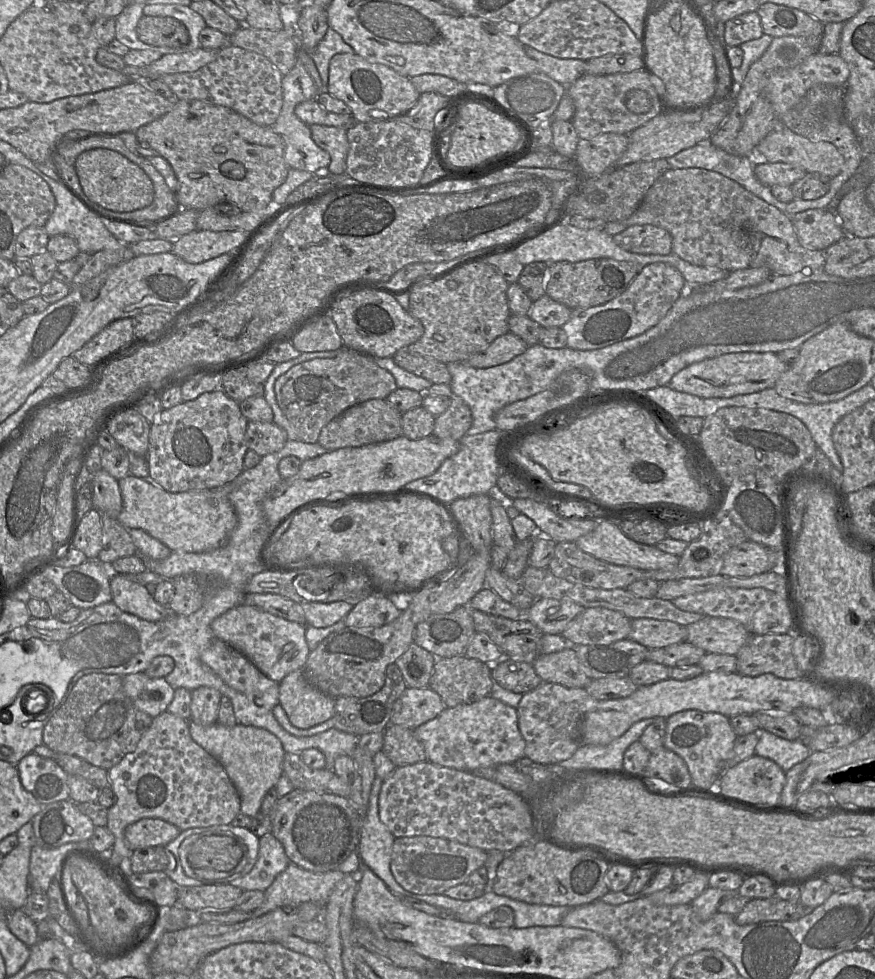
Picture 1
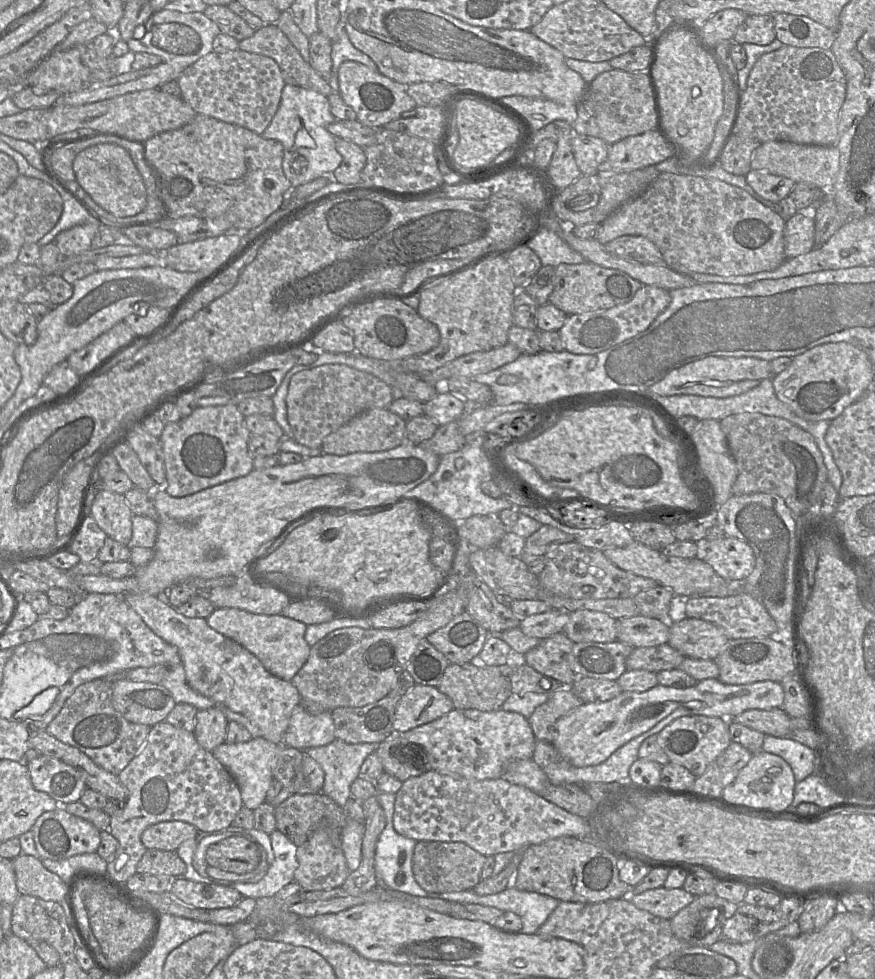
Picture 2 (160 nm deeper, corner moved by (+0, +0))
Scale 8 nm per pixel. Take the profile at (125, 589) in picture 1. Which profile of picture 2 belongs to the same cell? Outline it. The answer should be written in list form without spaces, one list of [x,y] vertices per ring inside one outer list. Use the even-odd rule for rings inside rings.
[[[142,593],[122,595],[157,636],[178,649],[187,683],[192,689],[220,706],[246,716],[260,728],[262,737],[283,745],[293,709],[301,703],[301,695],[291,681],[269,673],[252,653],[212,629],[206,619],[186,617],[156,596]]]

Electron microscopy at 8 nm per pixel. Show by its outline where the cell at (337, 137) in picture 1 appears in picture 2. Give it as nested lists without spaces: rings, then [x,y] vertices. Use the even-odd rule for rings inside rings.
[[[336,138],[335,147],[342,156],[342,162],[330,175],[330,181],[358,184],[361,181],[361,172],[366,164],[364,149],[342,138]]]

